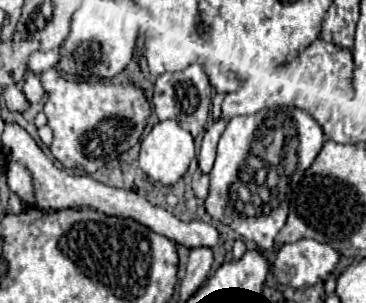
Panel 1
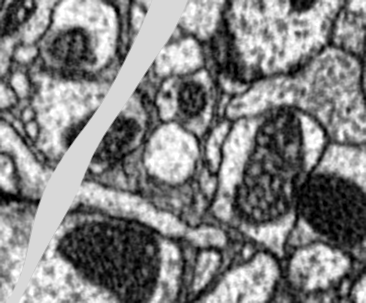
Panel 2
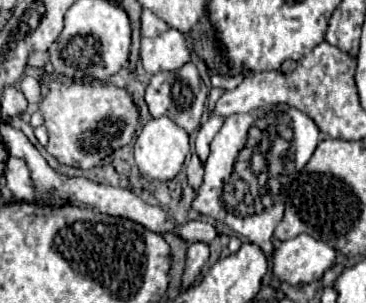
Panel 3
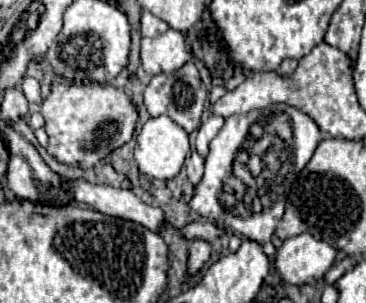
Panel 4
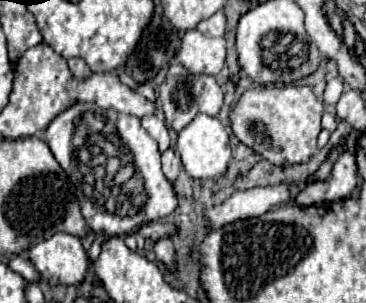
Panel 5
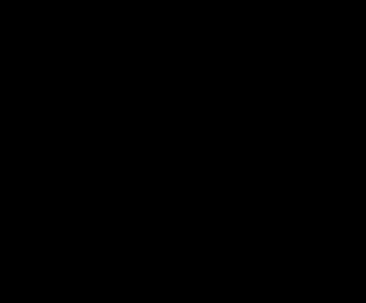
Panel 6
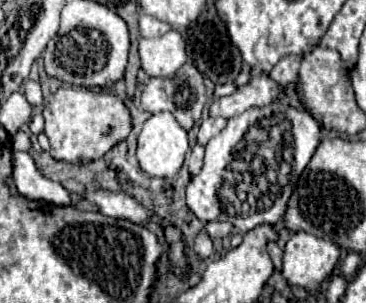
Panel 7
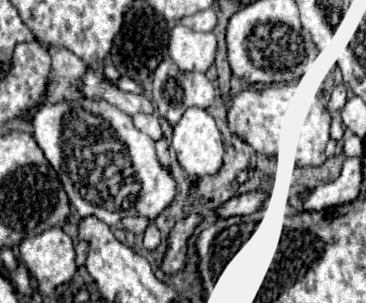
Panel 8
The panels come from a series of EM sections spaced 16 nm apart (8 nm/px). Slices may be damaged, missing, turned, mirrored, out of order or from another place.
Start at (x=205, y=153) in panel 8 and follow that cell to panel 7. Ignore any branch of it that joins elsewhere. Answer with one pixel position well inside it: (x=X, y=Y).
(x=162, y=145)

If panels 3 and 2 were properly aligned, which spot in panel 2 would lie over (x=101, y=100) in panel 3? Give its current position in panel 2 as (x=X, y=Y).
(x=92, y=96)

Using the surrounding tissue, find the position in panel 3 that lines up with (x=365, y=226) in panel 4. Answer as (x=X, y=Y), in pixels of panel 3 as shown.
(x=365, y=226)

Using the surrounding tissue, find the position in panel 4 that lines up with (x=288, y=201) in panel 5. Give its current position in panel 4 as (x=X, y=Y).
(x=77, y=201)

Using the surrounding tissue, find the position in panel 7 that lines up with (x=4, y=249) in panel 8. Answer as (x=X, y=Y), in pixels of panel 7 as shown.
(x=355, y=252)

